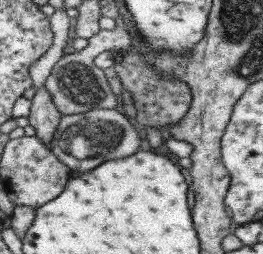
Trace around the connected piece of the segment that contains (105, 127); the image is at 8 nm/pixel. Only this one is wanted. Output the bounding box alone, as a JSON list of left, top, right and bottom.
[51,109,141,172]

